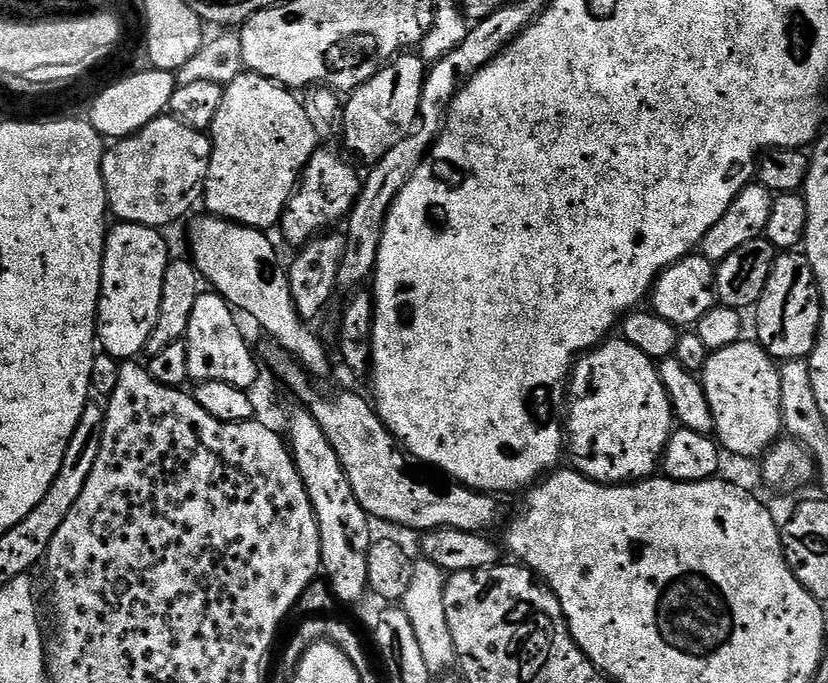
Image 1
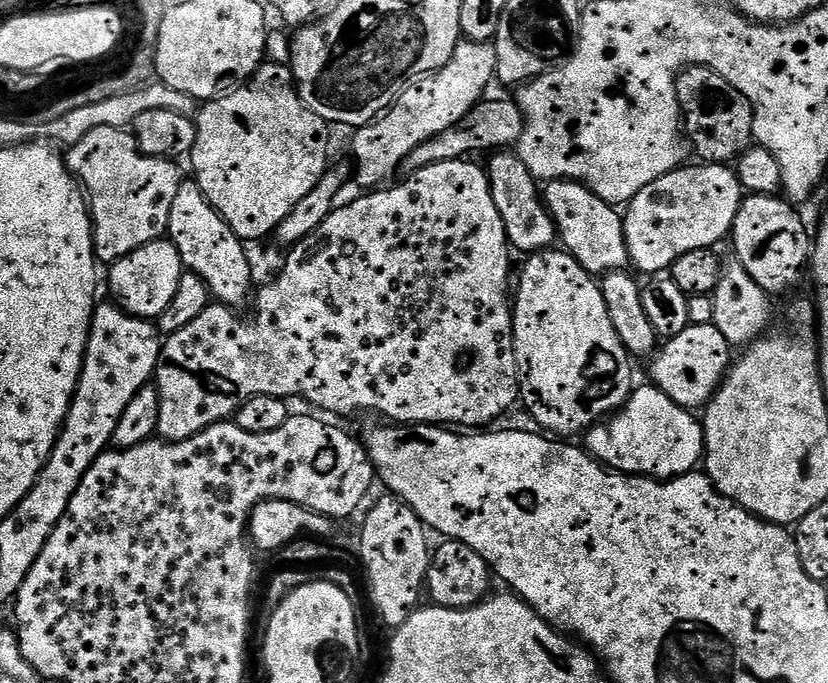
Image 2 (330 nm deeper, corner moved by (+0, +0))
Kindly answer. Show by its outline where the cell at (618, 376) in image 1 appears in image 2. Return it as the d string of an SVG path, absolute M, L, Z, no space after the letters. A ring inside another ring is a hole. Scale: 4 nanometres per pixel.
M545 250L534 252L527 257L524 269L520 272L520 293L515 293L512 304L512 329L514 330L514 350L520 367L520 400L528 407L528 412L541 424L539 427L545 433L555 434L560 438L576 438L579 434L587 433L593 424L599 424L605 418L611 417L624 407L632 396L634 381L632 381L633 357L622 346L622 338L618 338L618 330L614 330L614 322L610 322L610 314L606 310L606 302L602 298L602 290L592 273L587 272L569 252L563 250Z

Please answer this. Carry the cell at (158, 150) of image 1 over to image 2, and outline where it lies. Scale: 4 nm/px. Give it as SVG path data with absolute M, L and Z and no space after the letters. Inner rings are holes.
M98 126L98 130L90 130L90 134L82 138L82 142L67 149L66 163L86 193L92 214L96 258L101 265L111 266L114 261L138 250L138 246L146 246L167 233L170 210L174 210L174 198L178 195L178 186L182 183L179 163L176 160L147 156L138 146L131 131L114 126Z

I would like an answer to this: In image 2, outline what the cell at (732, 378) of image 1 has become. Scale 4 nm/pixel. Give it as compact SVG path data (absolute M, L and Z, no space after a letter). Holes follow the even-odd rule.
M689 324L682 334L663 341L658 351L651 357L651 383L666 394L678 406L689 410L700 410L712 399L712 395L720 389L721 382L728 374L728 369L734 360L734 352L728 340L718 330L715 324L698 326Z

